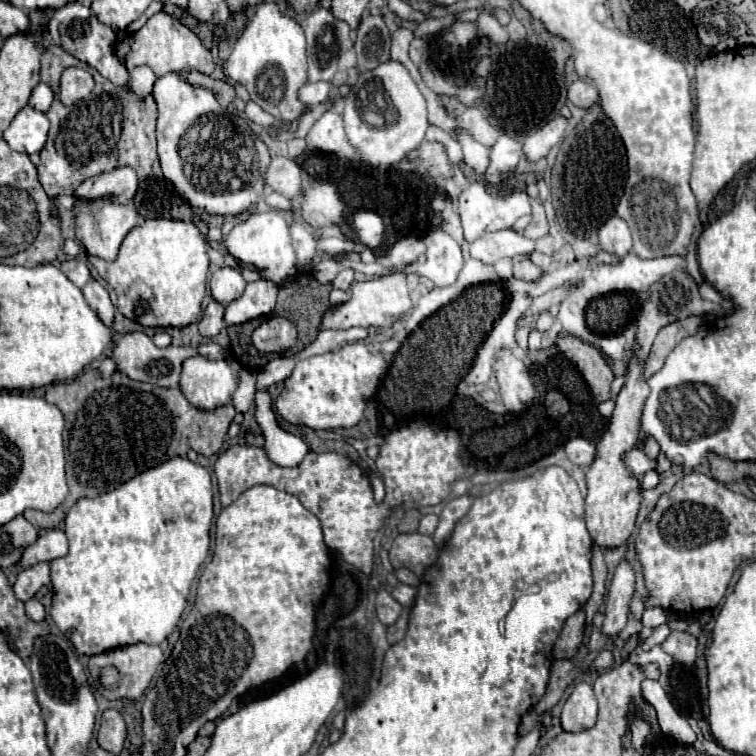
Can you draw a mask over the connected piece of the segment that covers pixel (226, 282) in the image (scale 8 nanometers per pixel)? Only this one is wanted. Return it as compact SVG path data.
M221 267L211 275L211 295L219 303L231 303L245 291L245 279L233 267Z

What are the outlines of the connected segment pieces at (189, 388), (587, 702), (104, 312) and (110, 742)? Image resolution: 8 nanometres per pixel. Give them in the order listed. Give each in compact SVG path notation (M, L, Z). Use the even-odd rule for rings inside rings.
M195 355L183 363L179 389L193 407L213 411L231 401L241 369L243 365L237 361L209 361L201 355Z
M585 681L575 683L571 695L567 697L561 709L561 727L563 731L577 733L595 725L597 717L597 699L593 687Z
M91 279L91 281L85 285L83 295L85 295L89 307L99 315L99 319L101 319L107 327L111 327L111 325L113 325L115 307L113 307L113 303L111 303L111 299L109 299L107 289L105 289L103 285L99 285L95 279Z
M107 709L101 717L101 727L97 733L97 741L105 751L121 753L127 737L127 727L117 709Z

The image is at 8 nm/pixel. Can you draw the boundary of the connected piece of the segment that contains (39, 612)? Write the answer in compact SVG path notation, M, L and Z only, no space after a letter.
M36 598L29 599L29 601L25 603L25 613L27 613L33 621L41 621L41 619L45 617L45 609L43 609L43 605L39 603L39 600Z

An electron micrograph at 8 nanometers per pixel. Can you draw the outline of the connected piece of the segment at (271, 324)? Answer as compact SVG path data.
M271 317L261 323L252 334L252 342L262 353L277 353L281 355L289 349L297 339L297 331L291 321L283 317Z

